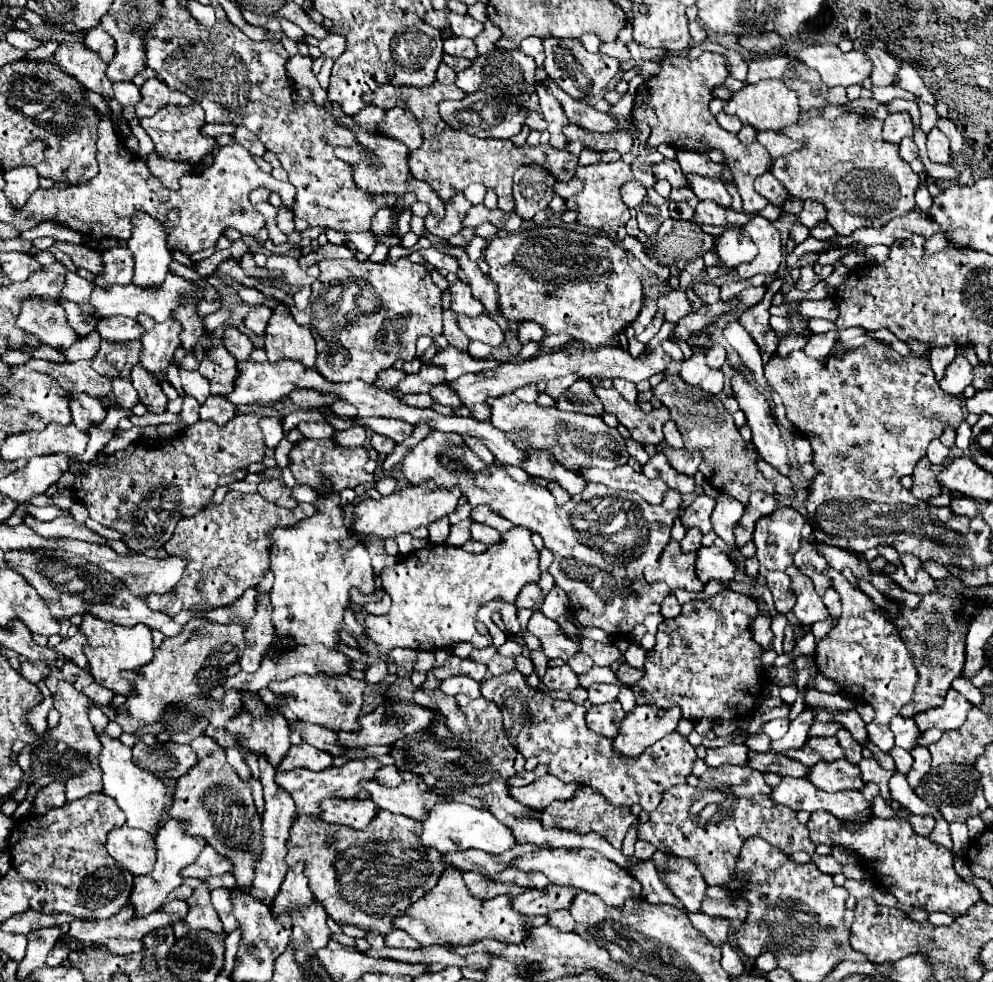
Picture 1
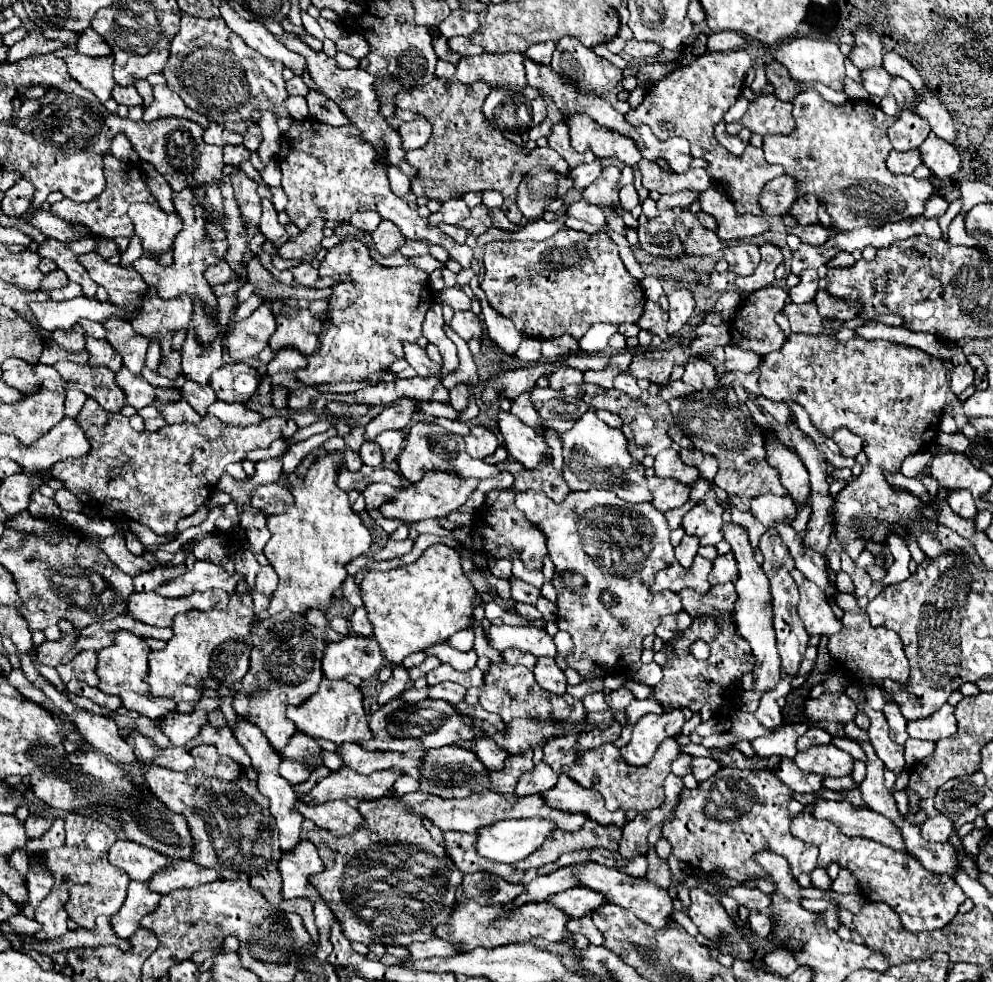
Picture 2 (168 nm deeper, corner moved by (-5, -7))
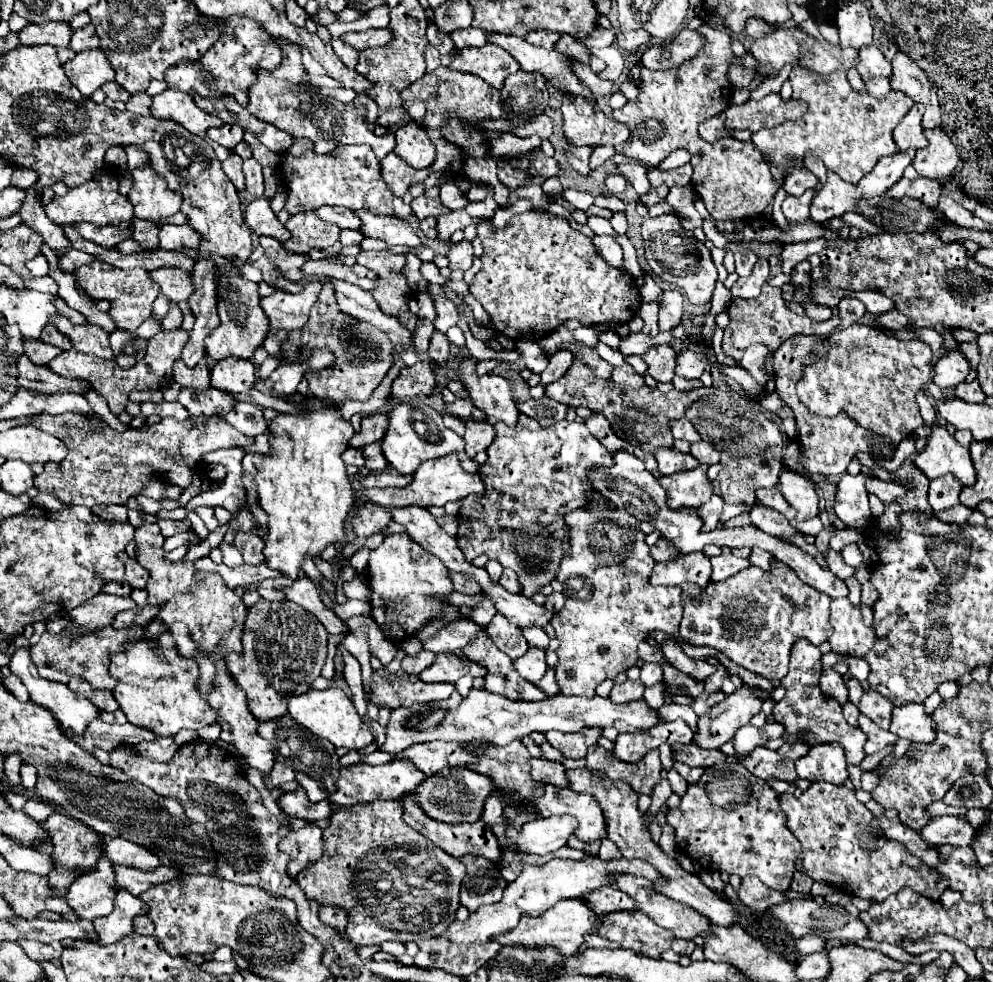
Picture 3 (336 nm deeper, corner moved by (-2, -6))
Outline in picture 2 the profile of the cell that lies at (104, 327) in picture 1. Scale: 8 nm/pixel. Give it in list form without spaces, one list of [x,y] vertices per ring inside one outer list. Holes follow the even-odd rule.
[[[81,319],[81,321],[79,321],[79,325],[81,325],[89,335],[93,335],[93,337],[97,337],[97,339],[103,339],[103,337],[105,337],[105,329],[103,329],[103,325],[101,325],[101,323]]]

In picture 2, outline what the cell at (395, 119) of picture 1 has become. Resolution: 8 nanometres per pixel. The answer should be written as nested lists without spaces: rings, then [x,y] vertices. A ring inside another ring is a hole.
[[[419,115],[415,121],[403,123],[399,127],[399,133],[403,137],[405,149],[421,149],[427,143],[427,139],[431,137],[431,125],[423,115]]]

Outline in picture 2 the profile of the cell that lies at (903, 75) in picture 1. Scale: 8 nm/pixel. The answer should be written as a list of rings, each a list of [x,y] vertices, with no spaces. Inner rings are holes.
[[[873,67],[873,69],[861,71],[861,81],[863,81],[863,87],[867,89],[869,95],[885,97],[889,93],[891,75],[883,67]]]

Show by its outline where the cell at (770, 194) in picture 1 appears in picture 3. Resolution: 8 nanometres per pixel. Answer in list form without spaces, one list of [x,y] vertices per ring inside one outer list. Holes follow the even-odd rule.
[[[798,166],[790,174],[786,174],[784,190],[790,196],[802,196],[806,190],[814,190],[816,184],[818,184],[818,178],[810,170],[806,170],[804,166]]]

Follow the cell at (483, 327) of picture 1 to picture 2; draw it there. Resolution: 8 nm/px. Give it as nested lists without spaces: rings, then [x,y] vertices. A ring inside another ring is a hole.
[[[463,311],[459,315],[455,313],[453,319],[451,319],[451,327],[465,341],[469,341],[469,339],[481,341],[483,329],[481,329],[481,323],[479,323],[479,319],[477,319],[477,315],[473,311]]]

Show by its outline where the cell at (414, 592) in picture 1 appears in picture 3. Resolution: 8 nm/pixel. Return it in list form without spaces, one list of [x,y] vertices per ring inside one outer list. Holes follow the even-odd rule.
[[[390,534],[382,546],[370,552],[368,562],[368,584],[370,584],[370,612],[374,622],[380,626],[386,640],[398,644],[414,636],[424,624],[444,614],[450,606],[448,596],[454,592],[454,582],[448,570],[436,556],[424,552],[420,544],[408,540],[408,534]]]

